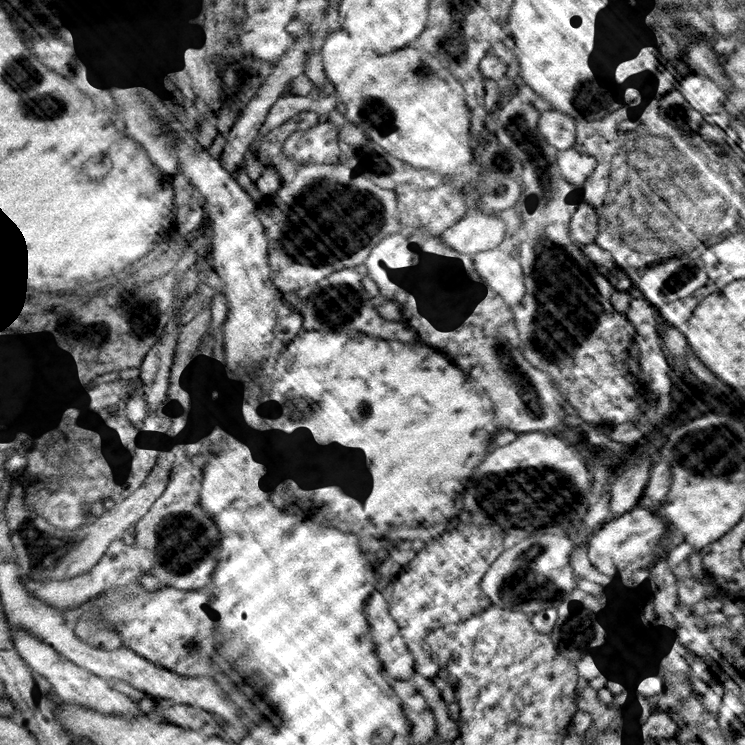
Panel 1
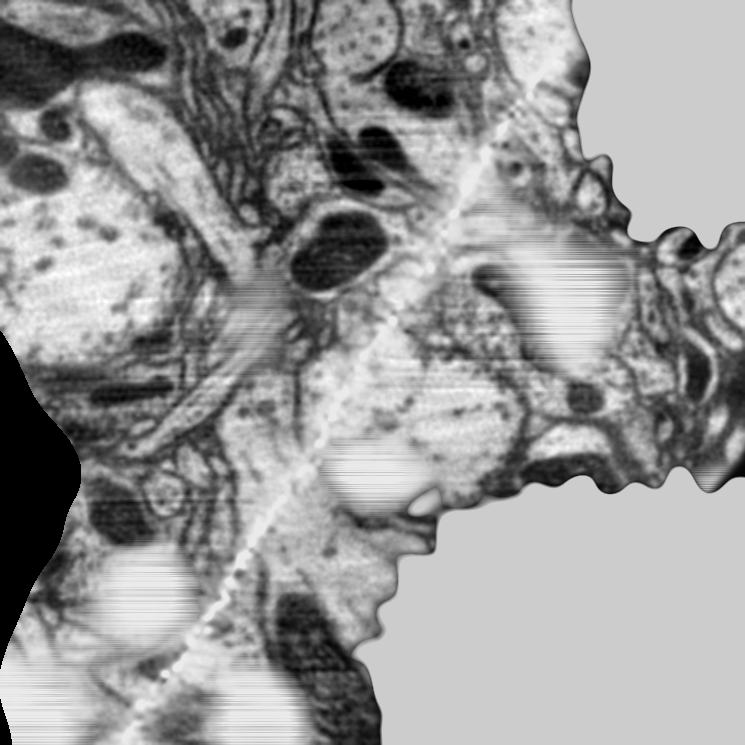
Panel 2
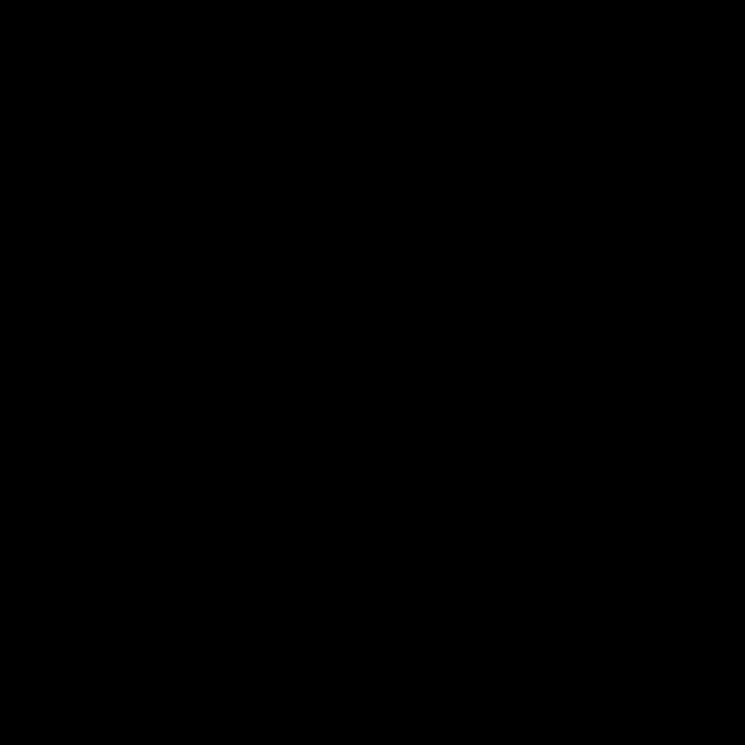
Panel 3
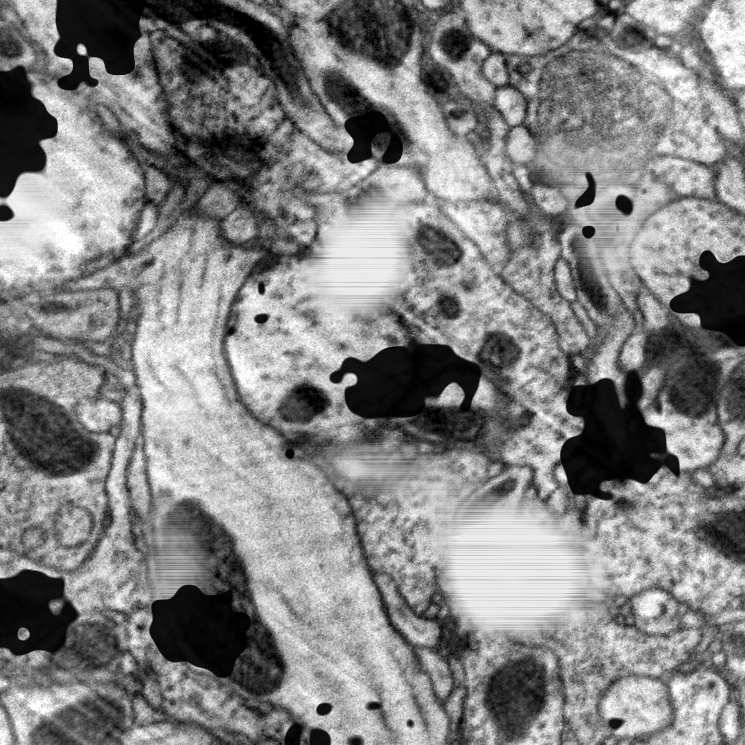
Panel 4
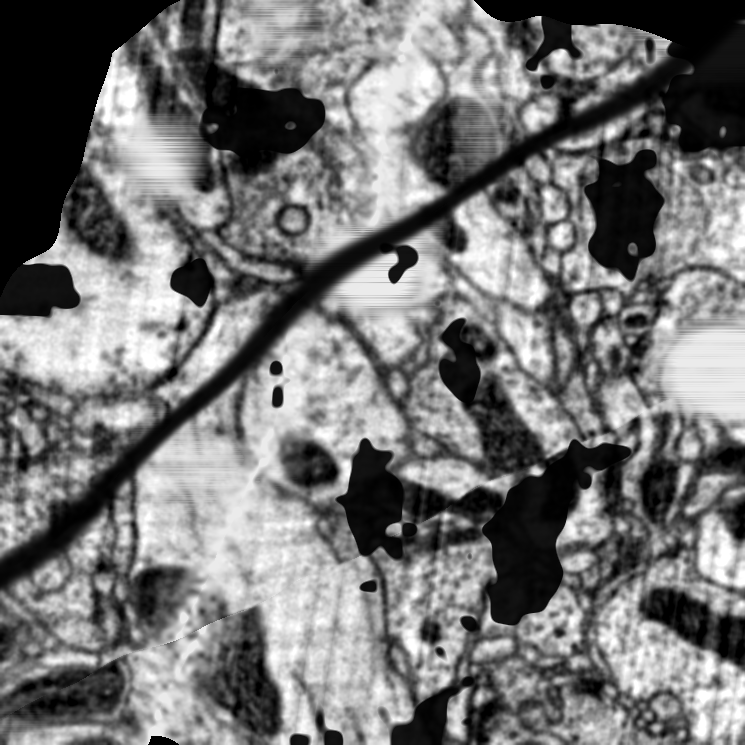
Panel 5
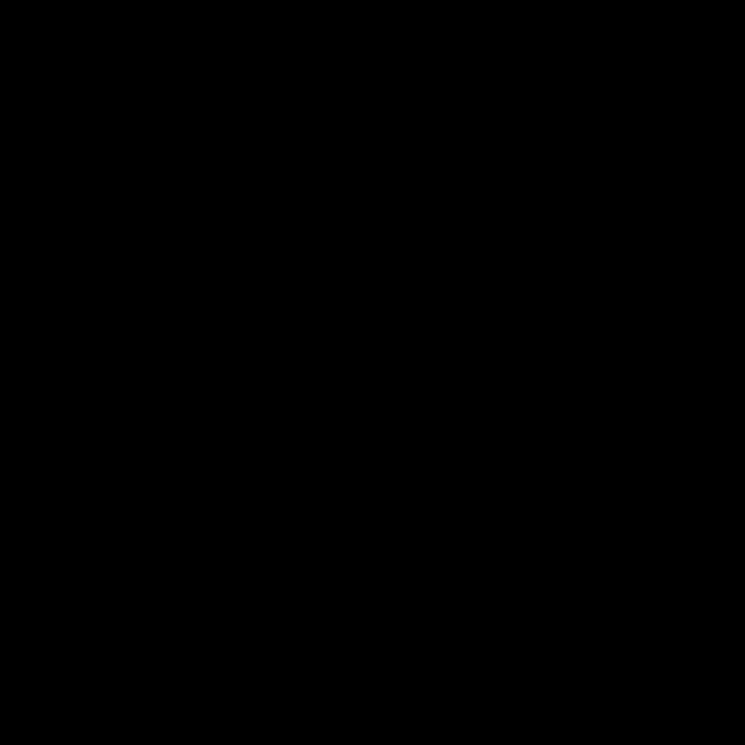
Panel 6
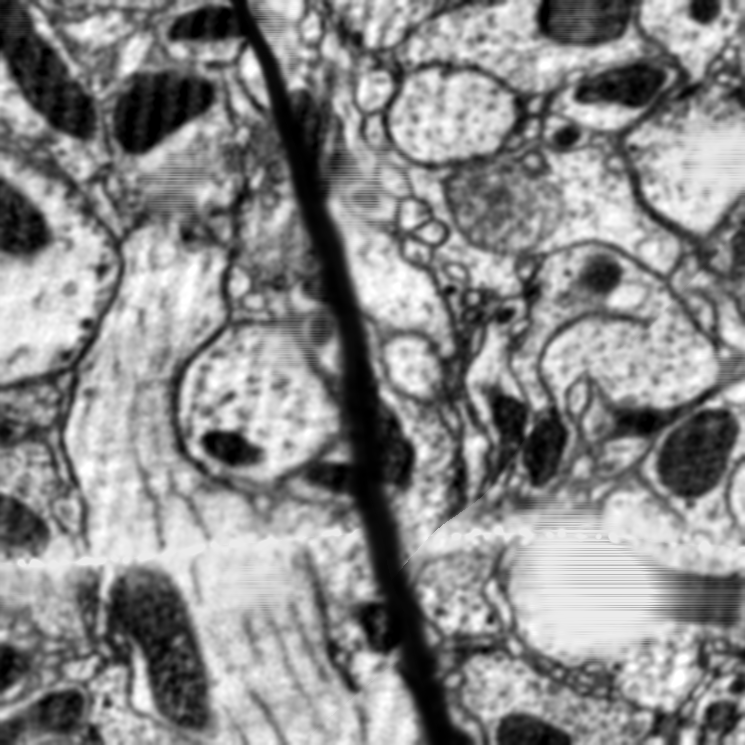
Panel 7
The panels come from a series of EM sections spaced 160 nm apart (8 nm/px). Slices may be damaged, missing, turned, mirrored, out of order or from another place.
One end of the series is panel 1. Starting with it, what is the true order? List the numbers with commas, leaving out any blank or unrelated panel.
1, 2, 4, 5, 7

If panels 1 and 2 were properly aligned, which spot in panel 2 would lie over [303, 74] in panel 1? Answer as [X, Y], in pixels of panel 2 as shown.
[282, 102]

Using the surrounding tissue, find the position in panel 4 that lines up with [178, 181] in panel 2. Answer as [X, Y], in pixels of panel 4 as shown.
[125, 102]

